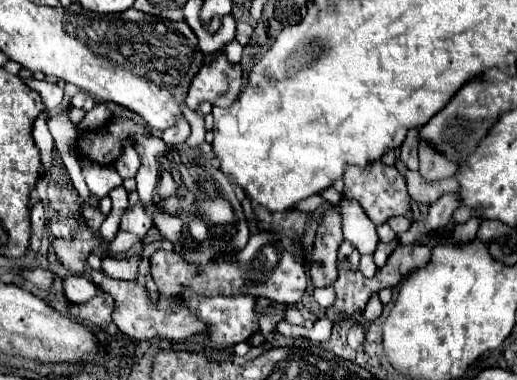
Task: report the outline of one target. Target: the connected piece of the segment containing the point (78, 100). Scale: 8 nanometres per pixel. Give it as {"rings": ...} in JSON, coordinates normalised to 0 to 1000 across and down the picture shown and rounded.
{"rings":[[[149,242],[141,258],[137,258],[137,274],[145,279],[145,284],[157,284],[157,289],[164,289],[164,295],[172,295],[180,279],[184,279],[184,263],[180,263],[180,253],[176,247],[168,247],[168,242]]]}

